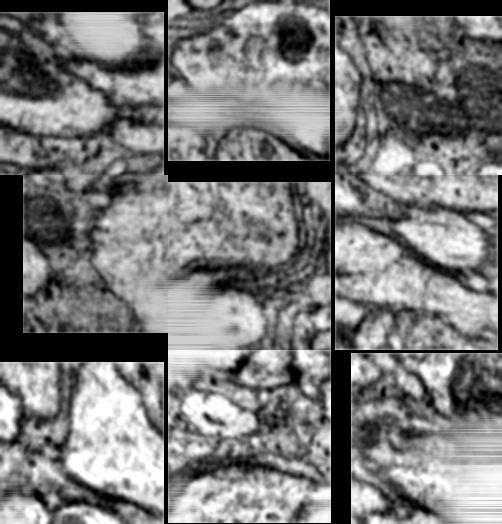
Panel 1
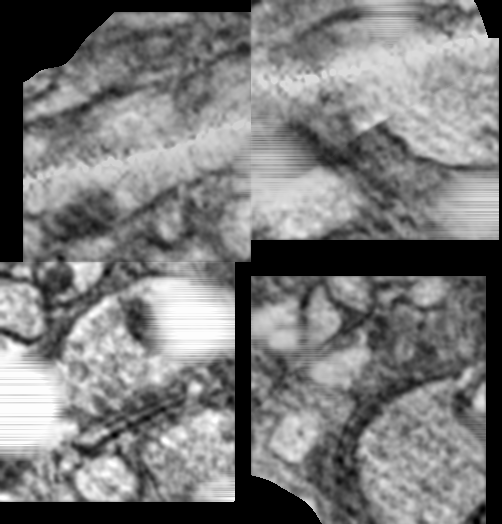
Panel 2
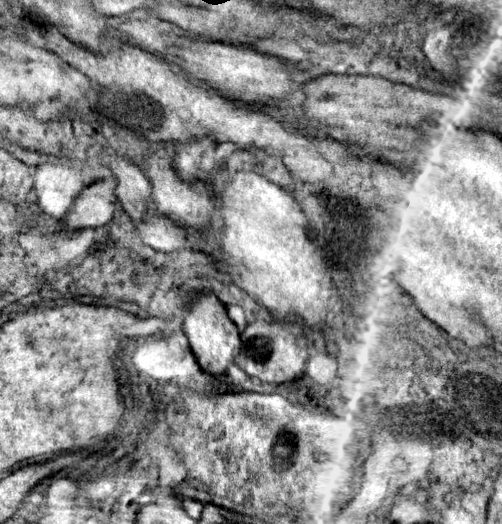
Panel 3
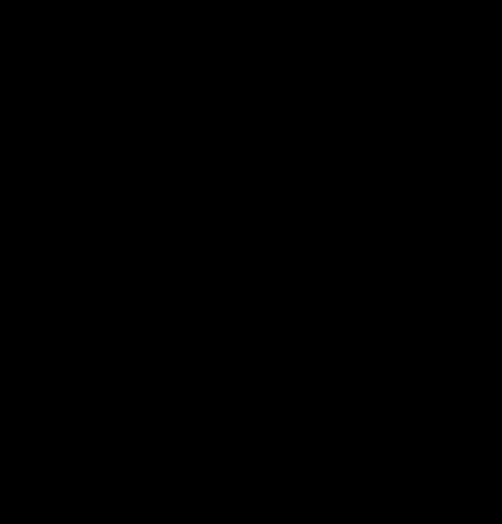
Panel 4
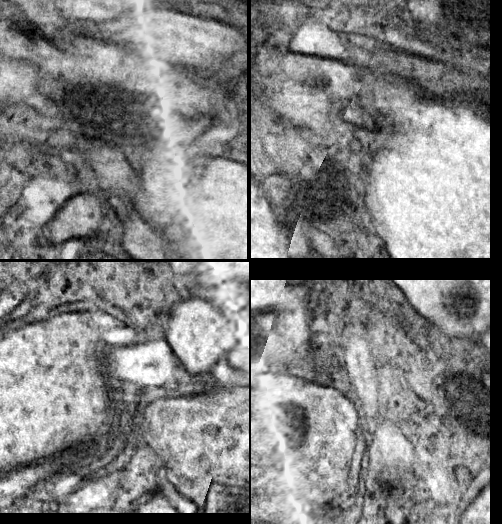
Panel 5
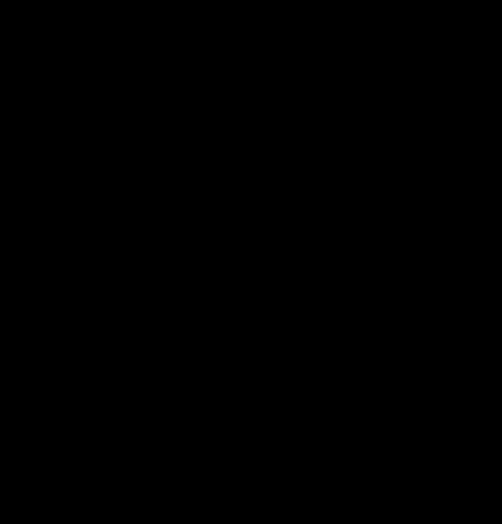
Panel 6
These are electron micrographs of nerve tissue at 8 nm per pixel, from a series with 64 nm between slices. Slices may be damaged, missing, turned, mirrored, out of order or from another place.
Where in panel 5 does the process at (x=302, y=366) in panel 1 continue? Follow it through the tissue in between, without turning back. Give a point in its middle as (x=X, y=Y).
(x=115, y=175)

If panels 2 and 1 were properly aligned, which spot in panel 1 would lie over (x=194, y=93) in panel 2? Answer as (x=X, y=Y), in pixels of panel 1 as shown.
(x=490, y=247)

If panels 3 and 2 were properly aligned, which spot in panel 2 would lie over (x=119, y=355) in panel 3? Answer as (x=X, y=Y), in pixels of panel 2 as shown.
(x=459, y=414)

